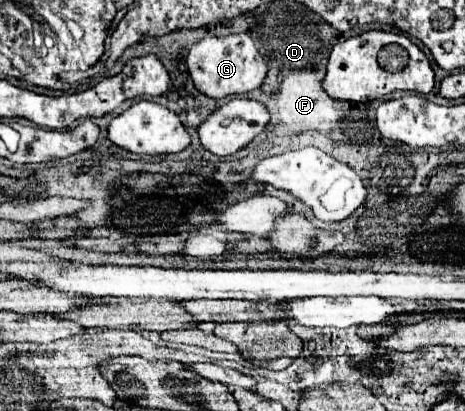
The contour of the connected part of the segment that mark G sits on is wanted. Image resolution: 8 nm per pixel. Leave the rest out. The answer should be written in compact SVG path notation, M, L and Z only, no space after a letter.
M244 32L224 34L224 36L208 34L206 38L196 42L188 50L186 66L188 66L190 78L194 80L194 86L210 98L222 98L228 94L244 94L248 90L254 90L262 84L268 70L266 62L256 50L254 40Z

